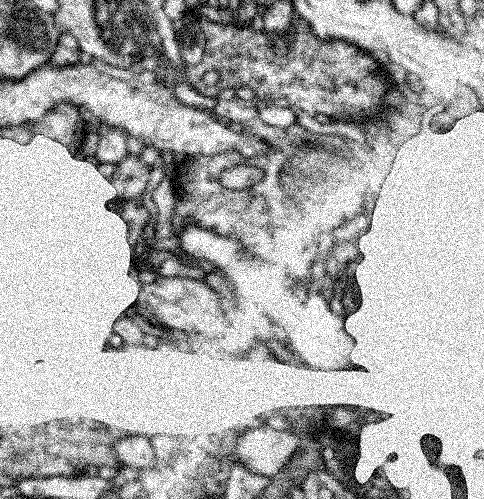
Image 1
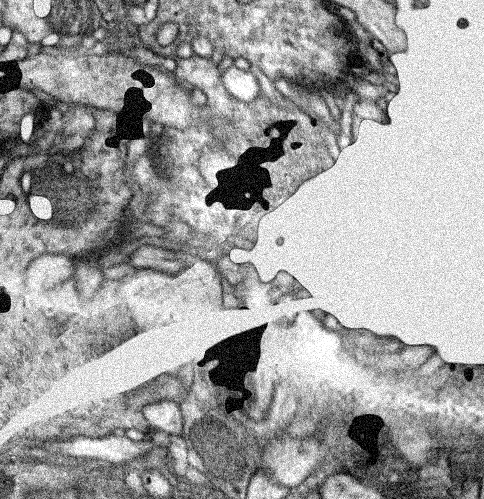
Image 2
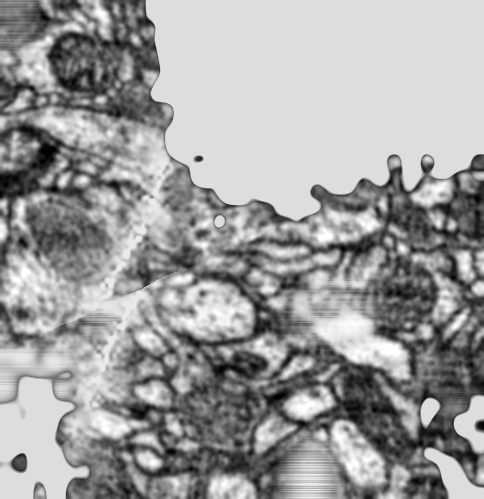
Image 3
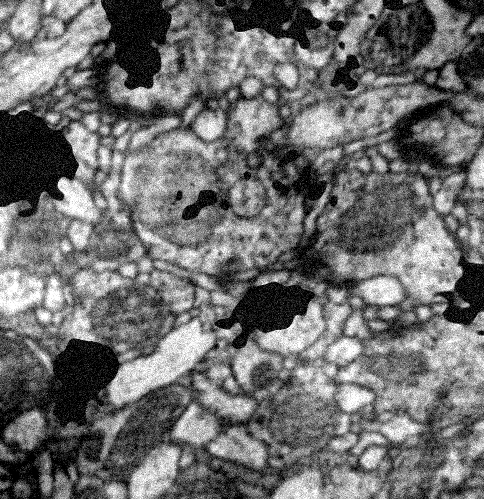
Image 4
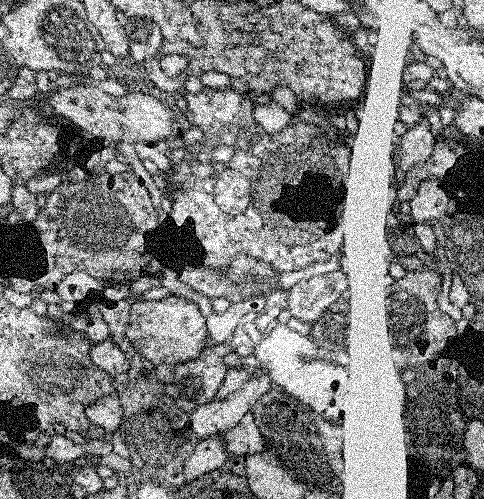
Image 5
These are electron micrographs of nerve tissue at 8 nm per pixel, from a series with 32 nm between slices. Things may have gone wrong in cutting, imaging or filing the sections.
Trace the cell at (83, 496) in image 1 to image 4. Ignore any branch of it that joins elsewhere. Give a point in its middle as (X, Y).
(395, 431)

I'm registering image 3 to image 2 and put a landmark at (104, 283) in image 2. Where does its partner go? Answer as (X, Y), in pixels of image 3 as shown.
(166, 286)

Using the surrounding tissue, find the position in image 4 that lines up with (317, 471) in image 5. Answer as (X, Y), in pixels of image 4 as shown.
(121, 458)

